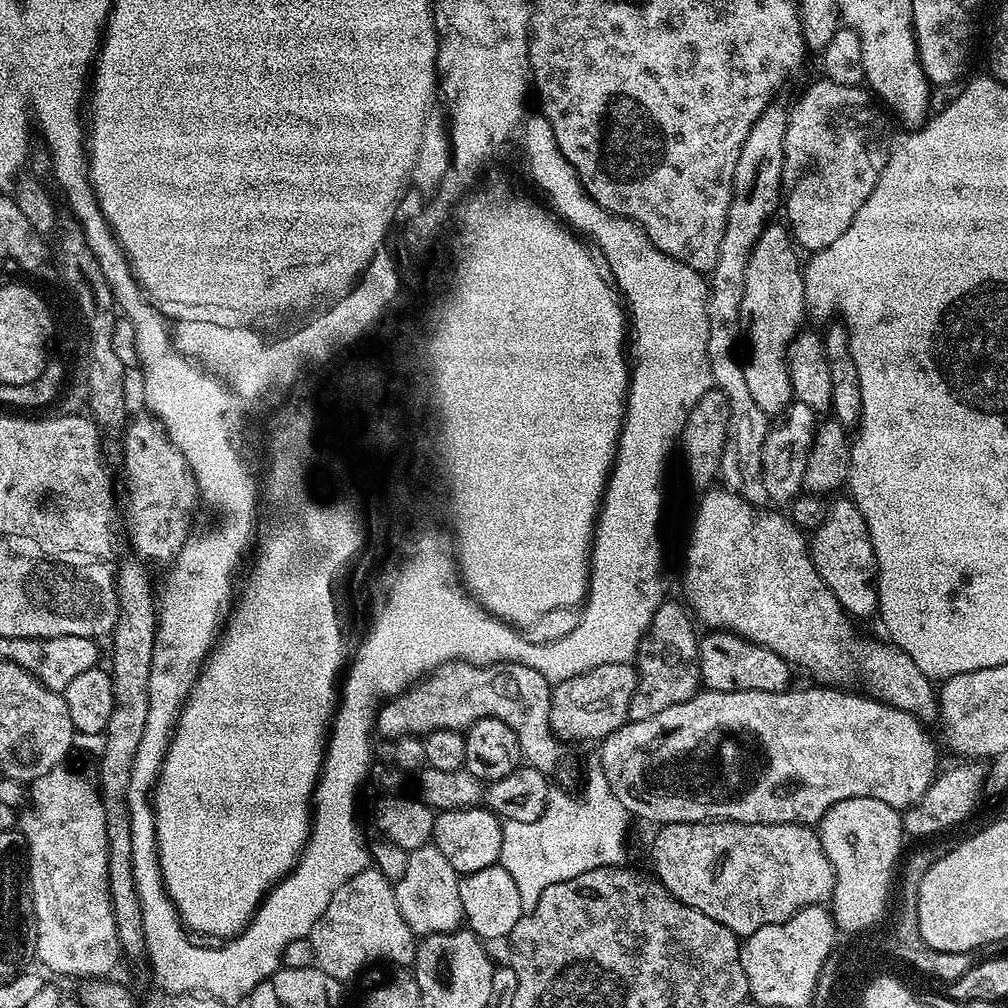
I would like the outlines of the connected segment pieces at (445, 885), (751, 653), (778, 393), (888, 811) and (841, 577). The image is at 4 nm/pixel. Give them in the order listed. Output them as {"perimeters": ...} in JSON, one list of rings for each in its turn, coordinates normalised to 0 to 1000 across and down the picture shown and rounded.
{"perimeters":[[[[422,839],[405,847],[403,867],[392,874],[393,894],[399,911],[403,911],[403,919],[414,930],[420,931],[451,925],[461,916],[458,903],[455,875],[457,870],[446,859],[446,854],[438,848],[438,843],[431,839]]],[[[706,625],[701,628],[702,632],[697,632],[694,635],[694,673],[699,684],[707,687],[777,687],[783,682],[782,679],[786,675],[787,664],[784,662],[781,655],[778,655],[772,649],[768,649],[768,645],[752,641],[748,637],[738,635],[735,631],[730,631],[727,627],[720,627],[717,625]]],[[[764,220],[756,228],[740,266],[740,292],[736,292],[736,360],[740,383],[748,399],[763,415],[770,415],[787,400],[782,348],[799,324],[798,268],[790,255],[791,243],[777,221]]],[[[839,792],[825,798],[812,818],[812,828],[819,851],[823,851],[827,863],[827,879],[823,890],[825,916],[834,926],[853,927],[864,922],[883,897],[883,882],[887,877],[885,860],[893,849],[893,836],[899,826],[892,805],[871,792]]],[[[844,494],[824,497],[821,513],[808,528],[804,547],[810,567],[819,581],[831,593],[842,612],[870,610],[869,602],[869,551],[863,539],[863,526]]]]}

